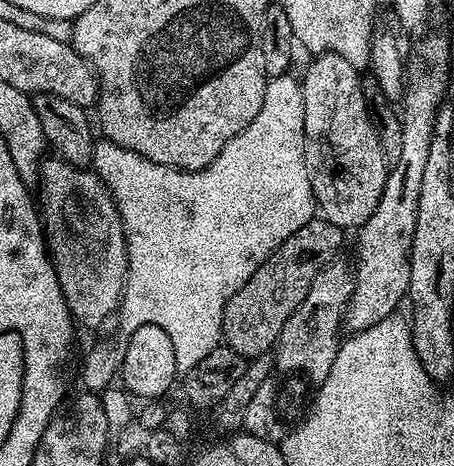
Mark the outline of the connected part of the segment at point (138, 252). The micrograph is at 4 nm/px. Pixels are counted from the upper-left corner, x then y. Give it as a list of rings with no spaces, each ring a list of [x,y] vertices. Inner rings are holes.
[[[287,74],[269,79],[262,98],[262,110],[258,110],[258,118],[254,118],[254,122],[250,122],[246,130],[230,138],[230,142],[226,142],[226,146],[218,154],[218,158],[210,162],[210,166],[200,168],[197,172],[186,172],[178,168],[168,168],[165,164],[155,164],[153,160],[139,156],[136,152],[131,152],[129,148],[118,146],[107,138],[95,141],[90,164],[100,183],[111,196],[112,203],[116,206],[119,227],[124,229],[124,250],[128,253],[128,279],[124,282],[124,293],[120,295],[118,305],[120,328],[124,334],[130,334],[147,324],[153,324],[166,330],[174,346],[177,373],[186,374],[191,368],[198,366],[198,362],[202,362],[202,358],[206,358],[210,350],[218,347],[222,340],[220,327],[228,299],[252,277],[254,270],[258,270],[260,263],[282,241],[293,236],[298,230],[302,230],[302,226],[306,226],[314,219],[314,212],[312,212],[312,208],[314,210],[313,177],[310,175],[310,165],[305,151],[303,90],[301,81],[293,76]]]

